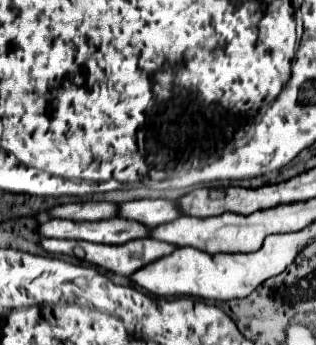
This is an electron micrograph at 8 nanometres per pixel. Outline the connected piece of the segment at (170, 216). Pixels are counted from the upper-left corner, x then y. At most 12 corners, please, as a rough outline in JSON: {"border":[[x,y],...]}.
{"border":[[173,201],[121,203],[117,217],[157,227],[177,219]]}

